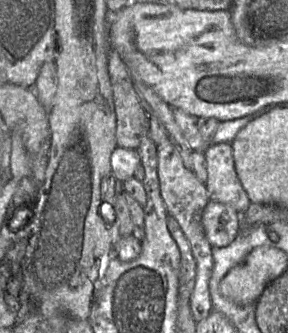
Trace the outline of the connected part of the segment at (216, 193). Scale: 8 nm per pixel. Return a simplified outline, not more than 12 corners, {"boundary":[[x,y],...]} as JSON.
{"boundary":[[232,143],[204,151],[209,199],[244,213],[252,203]]}

